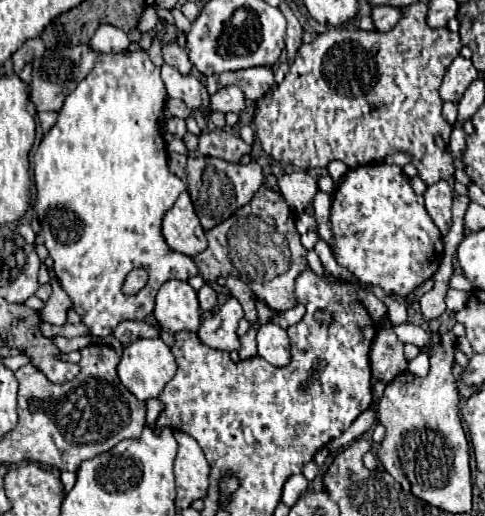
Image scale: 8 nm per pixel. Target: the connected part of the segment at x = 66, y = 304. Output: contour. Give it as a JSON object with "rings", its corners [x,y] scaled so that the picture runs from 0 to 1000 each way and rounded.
{"rings":[[[105,543],[103,550],[107,554],[107,572],[93,585],[89,597],[80,601],[80,612],[85,612],[93,624],[130,632],[130,628],[138,628],[138,597],[148,597],[148,589],[118,543]]]}

